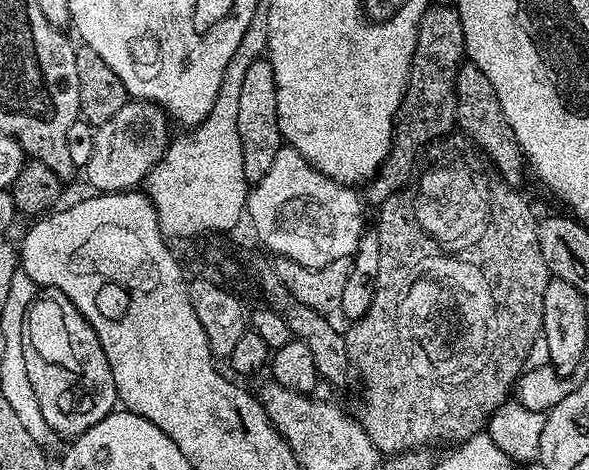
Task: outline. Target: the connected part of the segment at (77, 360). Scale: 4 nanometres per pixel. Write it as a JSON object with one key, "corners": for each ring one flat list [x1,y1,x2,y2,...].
{"corners":[[51,288,39,291,38,297,24,316,24,355,26,356,26,376,30,376,30,384,36,393,38,404,42,408,42,416,53,435,68,434,75,436,86,432,98,420,117,409,118,399,114,388,114,376,110,372,110,364,106,360,106,352,102,352,102,344,90,328,90,324,74,308,74,304,62,292]]}

